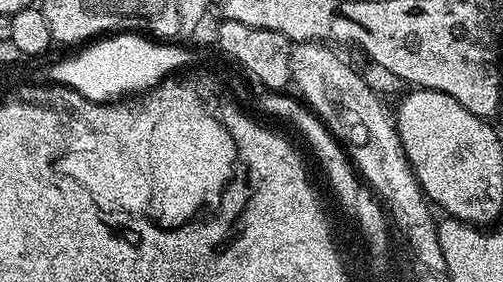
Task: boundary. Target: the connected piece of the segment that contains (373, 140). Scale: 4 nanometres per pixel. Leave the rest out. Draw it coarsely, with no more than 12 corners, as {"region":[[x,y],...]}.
{"region":[[316,41],[290,48],[300,100],[371,190],[416,183],[364,76]]}

